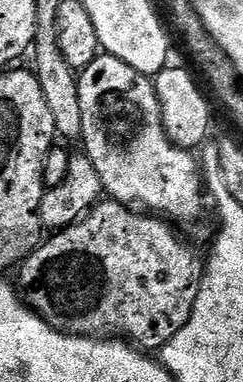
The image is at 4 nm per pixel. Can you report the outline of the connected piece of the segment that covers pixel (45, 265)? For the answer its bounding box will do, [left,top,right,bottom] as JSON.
[17,200,205,351]

